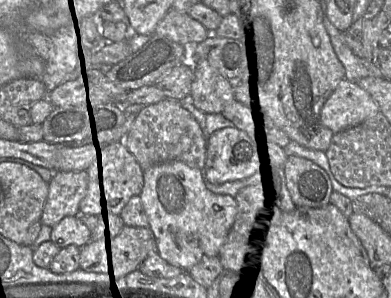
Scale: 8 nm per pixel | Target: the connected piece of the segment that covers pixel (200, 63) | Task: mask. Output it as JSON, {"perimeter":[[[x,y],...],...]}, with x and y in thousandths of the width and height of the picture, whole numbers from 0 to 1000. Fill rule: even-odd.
{"perimeter":[[[527,195],[494,208],[496,268],[486,336],[522,383],[568,383],[583,342],[596,336],[624,352],[632,376],[657,406],[680,406],[683,386],[621,289],[596,295],[529,205]]]}

